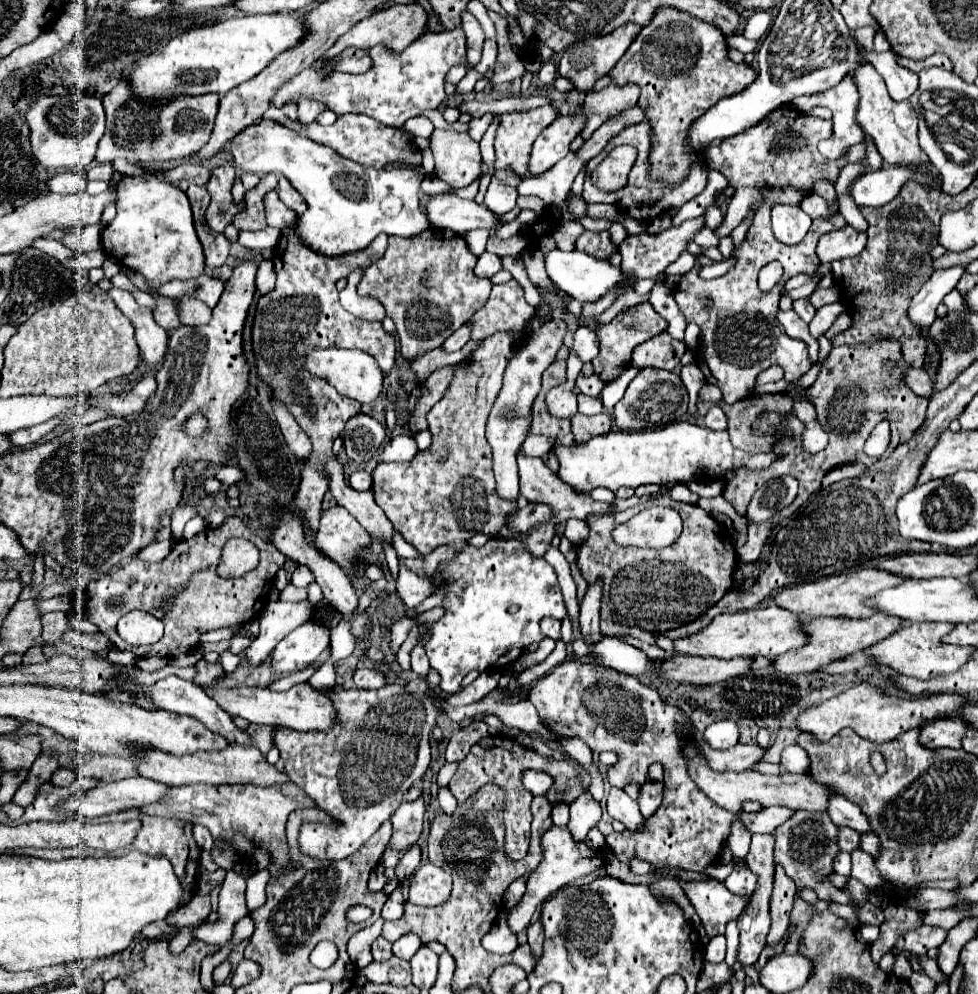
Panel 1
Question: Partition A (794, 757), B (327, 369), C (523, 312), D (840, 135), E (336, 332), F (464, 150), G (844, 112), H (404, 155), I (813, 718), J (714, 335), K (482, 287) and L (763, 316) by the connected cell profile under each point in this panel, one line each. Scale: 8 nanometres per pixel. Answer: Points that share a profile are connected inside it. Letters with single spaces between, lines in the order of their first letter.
A
B
C
D G
E
F
H
I
J L
K

